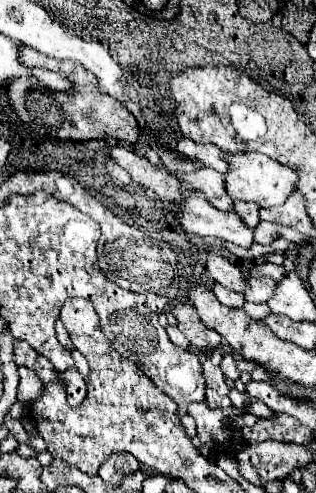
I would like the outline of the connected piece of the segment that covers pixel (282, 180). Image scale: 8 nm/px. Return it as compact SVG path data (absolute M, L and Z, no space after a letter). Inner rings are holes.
M241 153L241 155L227 155L229 159L229 171L225 175L227 193L231 199L239 201L253 201L265 209L285 203L285 199L297 191L297 173L293 169L279 165L279 161L273 161L271 157L265 157L261 153Z

